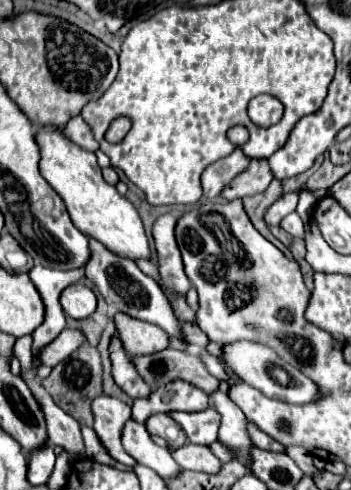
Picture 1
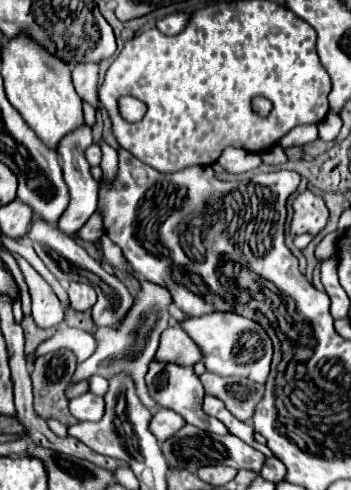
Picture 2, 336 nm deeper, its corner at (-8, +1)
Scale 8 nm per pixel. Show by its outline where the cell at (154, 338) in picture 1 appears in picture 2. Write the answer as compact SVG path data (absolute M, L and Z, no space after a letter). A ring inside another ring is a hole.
M174 326L164 330L160 338L160 348L156 352L156 360L180 366L194 366L202 360L202 352L180 326Z

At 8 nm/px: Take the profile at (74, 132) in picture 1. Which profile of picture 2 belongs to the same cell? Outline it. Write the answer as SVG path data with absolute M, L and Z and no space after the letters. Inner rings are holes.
M80 64L72 70L72 80L80 100L88 102L94 110L100 110L98 100L98 64Z

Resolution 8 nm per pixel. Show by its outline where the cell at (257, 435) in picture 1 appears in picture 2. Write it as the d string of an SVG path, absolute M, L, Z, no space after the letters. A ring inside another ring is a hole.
M152 362L150 370L146 374L146 384L148 384L148 392L150 396L156 400L158 406L162 408L170 408L174 412L178 412L188 424L194 424L198 428L216 432L216 434L226 434L228 428L216 420L216 418L208 418L202 412L202 402L204 402L204 386L200 382L200 378L194 374L192 366L178 366L178 364L166 364L166 362ZM226 428L226 430L224 430Z

